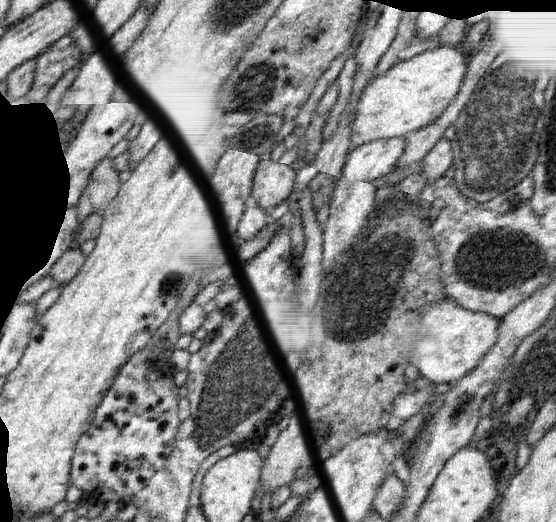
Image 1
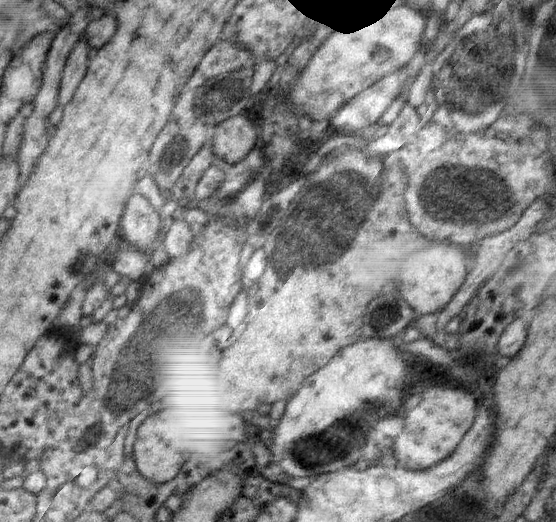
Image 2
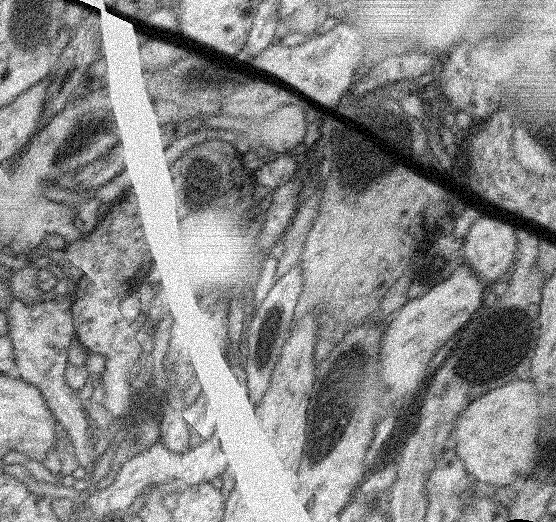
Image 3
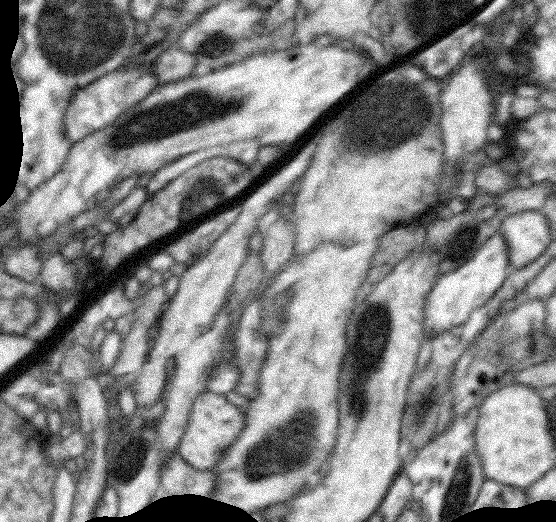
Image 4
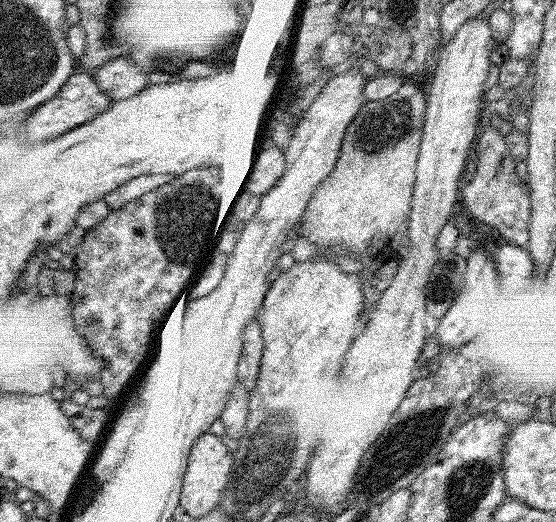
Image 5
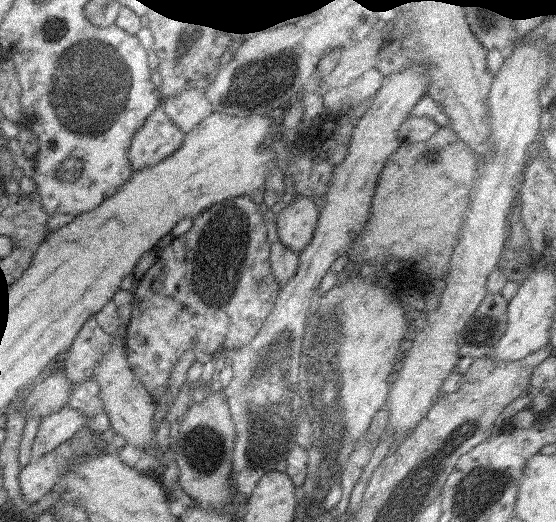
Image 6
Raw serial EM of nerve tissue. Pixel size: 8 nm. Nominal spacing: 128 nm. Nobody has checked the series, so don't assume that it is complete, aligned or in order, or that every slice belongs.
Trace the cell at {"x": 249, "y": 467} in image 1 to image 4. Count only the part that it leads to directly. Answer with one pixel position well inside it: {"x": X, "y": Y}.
{"x": 212, "y": 424}

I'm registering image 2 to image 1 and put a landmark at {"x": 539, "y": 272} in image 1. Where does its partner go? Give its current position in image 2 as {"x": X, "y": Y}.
{"x": 490, "y": 209}

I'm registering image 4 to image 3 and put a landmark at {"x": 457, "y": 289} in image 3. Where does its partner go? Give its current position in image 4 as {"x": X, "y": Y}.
{"x": 473, "y": 277}

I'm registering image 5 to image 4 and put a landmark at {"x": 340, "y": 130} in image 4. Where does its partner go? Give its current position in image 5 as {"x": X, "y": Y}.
{"x": 324, "y": 166}

